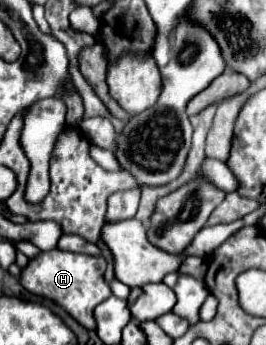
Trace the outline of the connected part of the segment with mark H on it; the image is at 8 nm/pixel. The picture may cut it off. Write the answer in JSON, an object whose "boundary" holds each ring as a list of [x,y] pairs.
{"boundary":[[[59,249],[39,253],[35,259],[31,259],[29,265],[23,269],[21,285],[35,295],[55,301],[85,329],[97,327],[95,319],[93,319],[93,309],[101,301],[109,299],[109,295],[111,295],[111,287],[105,281],[105,259],[103,257],[65,253]]]}

